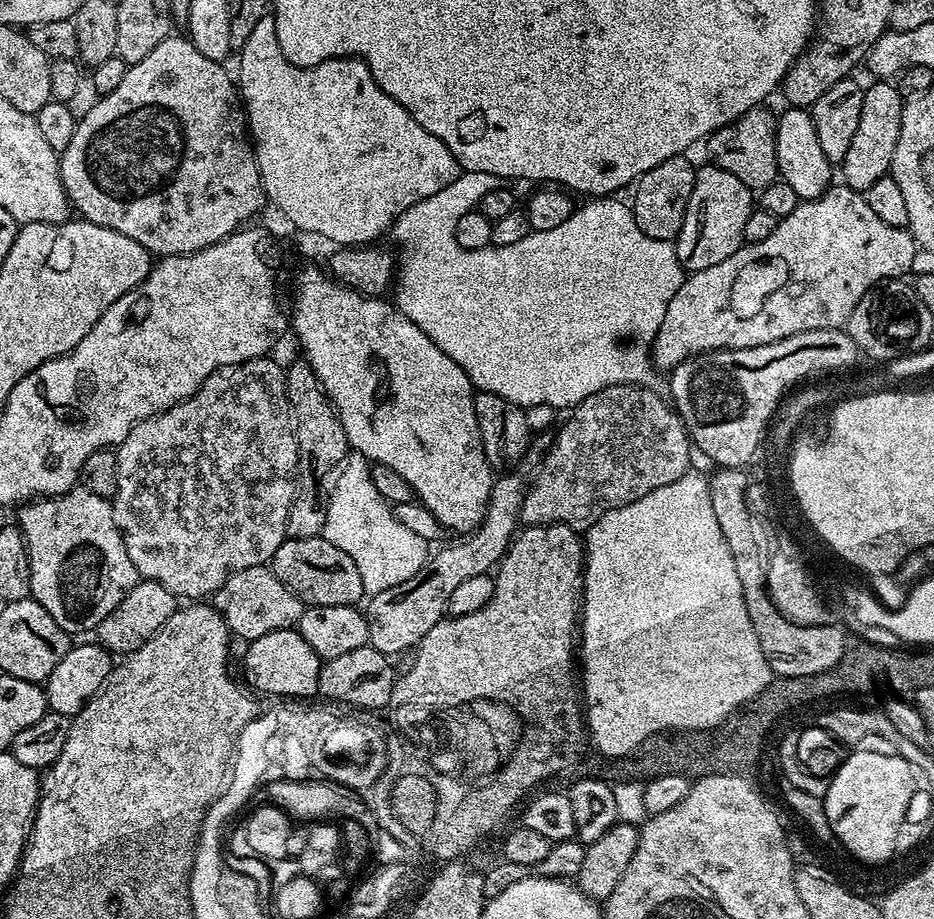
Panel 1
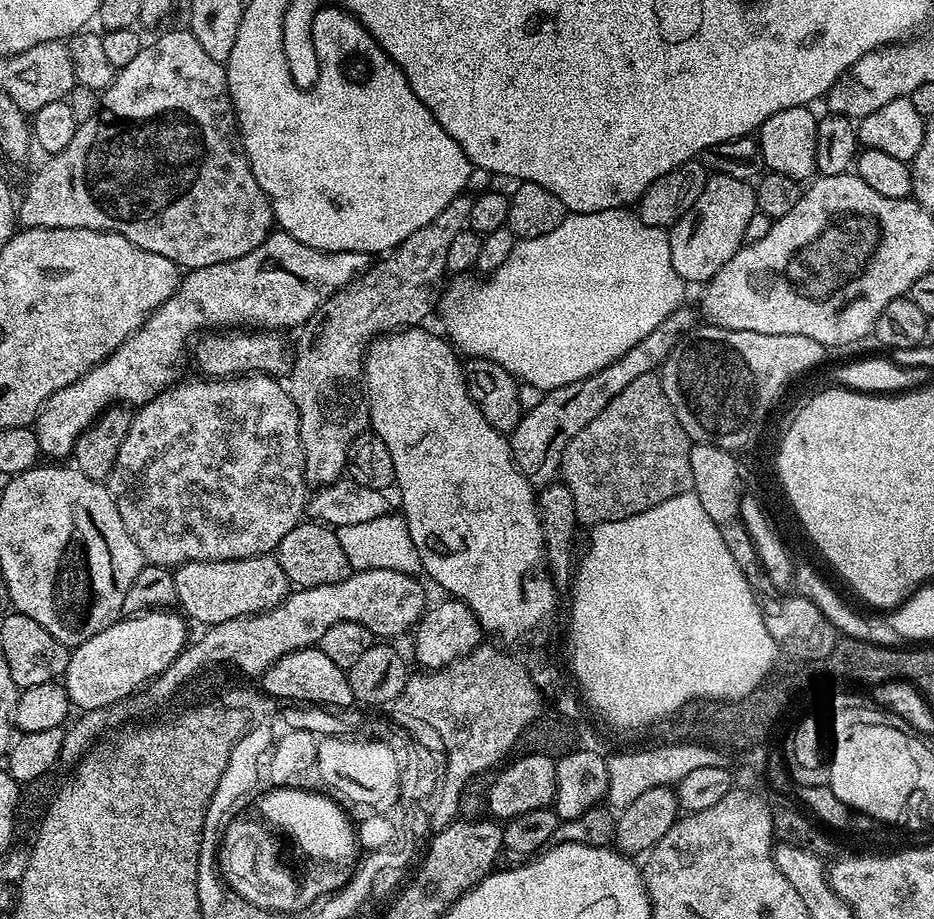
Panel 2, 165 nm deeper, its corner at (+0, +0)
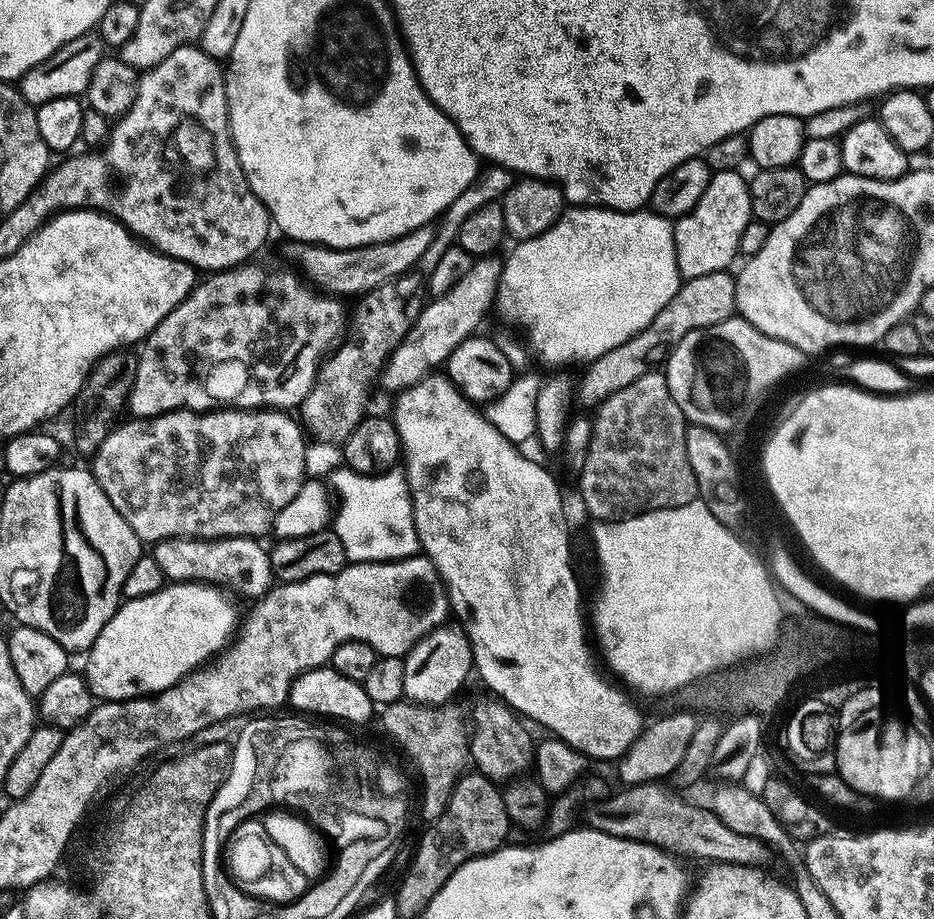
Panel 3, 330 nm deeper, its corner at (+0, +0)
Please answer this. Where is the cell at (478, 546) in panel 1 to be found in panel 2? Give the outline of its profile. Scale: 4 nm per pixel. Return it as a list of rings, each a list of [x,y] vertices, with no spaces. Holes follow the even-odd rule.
[[[688,306],[675,308],[670,318],[666,318],[666,322],[658,326],[658,330],[654,330],[642,342],[638,342],[638,346],[631,348],[622,358],[618,358],[598,374],[546,391],[542,402],[534,409],[525,411],[524,417],[510,434],[512,456],[525,478],[534,486],[553,483],[560,470],[562,454],[566,446],[570,446],[570,438],[574,438],[574,434],[578,434],[578,430],[582,430],[586,422],[598,418],[598,414],[602,414],[602,410],[606,410],[606,406],[610,406],[610,402],[618,398],[618,394],[622,394],[622,390],[626,390],[626,386],[630,386],[634,378],[642,378],[642,374],[663,369],[664,359],[697,324],[695,314]]]

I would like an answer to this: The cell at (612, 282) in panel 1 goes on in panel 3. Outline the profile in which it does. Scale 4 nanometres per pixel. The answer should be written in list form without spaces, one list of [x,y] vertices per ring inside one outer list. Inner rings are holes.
[[[587,206],[569,207],[557,220],[550,230],[538,234],[529,240],[521,240],[515,245],[516,249],[512,252],[512,257],[504,260],[504,272],[500,276],[502,291],[498,296],[498,304],[508,311],[508,316],[512,320],[517,320],[524,328],[532,331],[532,344],[530,348],[535,351],[548,364],[570,364],[574,360],[584,360],[591,362],[596,360],[602,354],[622,346],[634,334],[646,330],[654,318],[658,318],[658,310],[678,294],[682,277],[678,270],[676,261],[676,247],[674,246],[674,224],[669,217],[659,216],[658,213],[651,210],[641,210],[639,212],[612,212],[609,208],[590,208]]]

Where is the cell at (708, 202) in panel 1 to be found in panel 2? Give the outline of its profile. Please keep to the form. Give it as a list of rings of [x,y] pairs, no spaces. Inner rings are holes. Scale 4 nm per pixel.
[[[719,174],[709,175],[698,202],[694,202],[694,206],[690,206],[690,210],[686,210],[683,218],[673,224],[668,232],[670,258],[674,262],[674,270],[683,278],[685,285],[707,284],[714,278],[714,274],[718,274],[718,270],[722,270],[722,266],[726,266],[726,262],[730,262],[730,258],[734,258],[734,254],[744,244],[746,225],[750,223],[750,218],[757,211],[756,190],[749,181]]]

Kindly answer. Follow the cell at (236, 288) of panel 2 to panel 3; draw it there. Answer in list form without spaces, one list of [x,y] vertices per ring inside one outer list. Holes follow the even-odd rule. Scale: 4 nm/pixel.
[[[424,224],[418,230],[410,230],[410,234],[361,248],[325,248],[299,242],[291,247],[293,256],[301,264],[299,267],[315,285],[341,298],[360,298],[364,293],[372,292],[378,286],[413,271],[420,264],[422,254],[430,250],[430,242],[434,242],[435,237],[436,228],[432,224]]]

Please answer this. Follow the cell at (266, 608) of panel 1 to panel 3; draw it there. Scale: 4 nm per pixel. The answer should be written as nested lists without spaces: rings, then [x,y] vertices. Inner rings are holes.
[[[175,536],[151,545],[150,555],[158,562],[158,566],[162,566],[165,581],[215,584],[242,596],[259,598],[274,584],[269,549],[263,548],[260,543],[259,539],[251,536],[227,536],[217,540]]]

